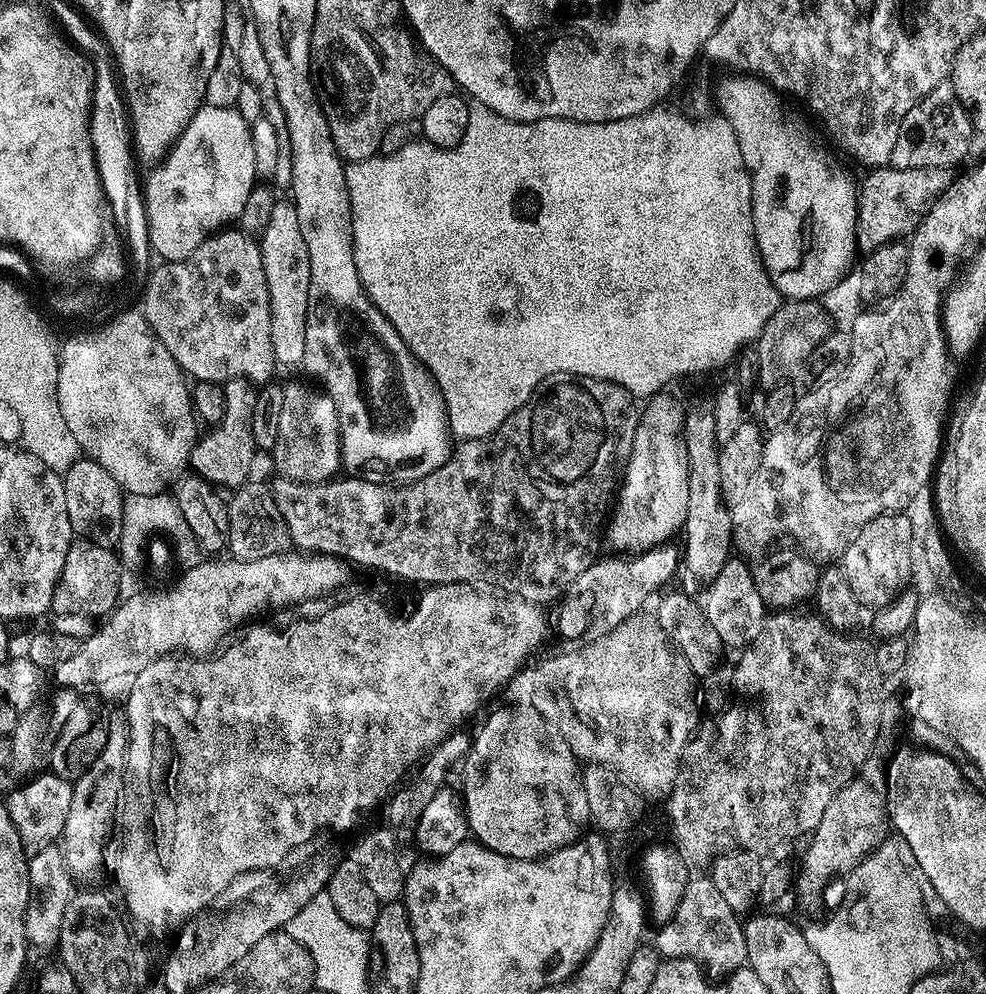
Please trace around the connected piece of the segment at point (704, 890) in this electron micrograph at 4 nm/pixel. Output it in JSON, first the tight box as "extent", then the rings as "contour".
{"extent":[654,878,748,978],"contour":[[[708,878],[689,879],[671,920],[659,925],[658,931],[654,948],[664,960],[692,960],[712,978],[731,976],[745,967],[748,959],[741,921]]]}

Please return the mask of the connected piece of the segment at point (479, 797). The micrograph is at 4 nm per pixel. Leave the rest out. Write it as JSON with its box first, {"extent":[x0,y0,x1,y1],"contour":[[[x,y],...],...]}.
{"extent":[462,704,592,860],"contour":[[[508,704],[504,708],[496,708],[488,716],[488,721],[480,728],[480,733],[472,736],[472,748],[468,752],[468,757],[464,760],[462,771],[464,771],[464,792],[462,791],[462,799],[464,801],[464,813],[468,819],[469,833],[474,837],[475,843],[489,848],[494,854],[500,854],[506,858],[514,860],[538,860],[541,856],[553,856],[558,850],[569,848],[571,844],[575,844],[581,836],[585,835],[586,829],[589,827],[592,815],[590,814],[590,802],[586,802],[586,786],[582,775],[581,761],[570,750],[570,746],[562,738],[562,734],[558,734],[558,730],[550,722],[546,722],[546,718],[542,718],[542,714],[538,714],[538,710],[531,704],[526,706],[518,706],[517,704]]]}

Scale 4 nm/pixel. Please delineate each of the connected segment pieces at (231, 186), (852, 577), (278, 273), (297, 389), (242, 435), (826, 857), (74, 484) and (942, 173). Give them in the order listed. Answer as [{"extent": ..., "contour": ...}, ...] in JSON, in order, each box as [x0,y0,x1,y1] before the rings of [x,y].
[{"extent":[143,105,258,262],"contour":[[[201,105],[186,130],[177,138],[163,160],[155,165],[148,180],[143,181],[144,207],[148,209],[148,242],[164,262],[185,260],[209,236],[221,231],[231,222],[239,221],[242,206],[250,198],[250,190],[257,187],[258,177],[254,166],[252,130],[248,123],[233,108]]]},{"extent":[842,514,912,610],"contour":[[[904,514],[879,516],[862,526],[842,557],[846,581],[859,604],[868,610],[879,610],[905,591],[904,583],[912,572],[912,548],[911,524]]]},{"extent":[258,198,310,366],"contour":[[[284,198],[277,199],[274,210],[270,210],[270,219],[263,232],[259,233],[258,243],[262,254],[262,270],[266,270],[266,290],[270,298],[270,342],[274,346],[274,358],[280,366],[303,365],[306,354],[306,314],[310,302],[310,250],[306,250],[306,238],[302,238],[295,204]]]},{"extent":[270,380,344,484],"contour":[[[292,380],[283,385],[278,442],[272,447],[270,459],[283,479],[303,484],[326,484],[341,471],[344,462],[340,453],[340,419],[327,392],[308,384]]]},{"extent":[190,380,258,490],"contour":[[[230,380],[223,385],[224,416],[219,424],[199,437],[192,446],[190,468],[196,476],[207,480],[217,489],[235,490],[249,483],[252,463],[258,457],[258,449],[252,433],[252,406],[254,392],[243,380]]]},{"extent":[794,754,890,908],"contour":[[[879,754],[869,756],[860,767],[855,778],[842,789],[826,806],[826,814],[811,833],[812,845],[804,856],[804,865],[798,868],[794,880],[795,893],[806,907],[812,908],[820,900],[824,887],[835,876],[847,877],[879,844],[885,843],[890,836],[888,819],[888,785],[886,783],[886,760]]]},{"extent":[63,458,126,549],"contour":[[[81,458],[74,461],[63,472],[64,489],[66,490],[66,510],[70,513],[70,526],[73,533],[81,540],[89,540],[98,546],[115,549],[122,538],[123,502],[126,495],[120,483],[96,460]]]},{"extent":[858,166,954,250],"contour":[[[876,166],[869,172],[872,173],[858,184],[858,236],[868,250],[915,232],[932,201],[939,198],[954,179],[953,173],[946,168],[898,170]]]}]

